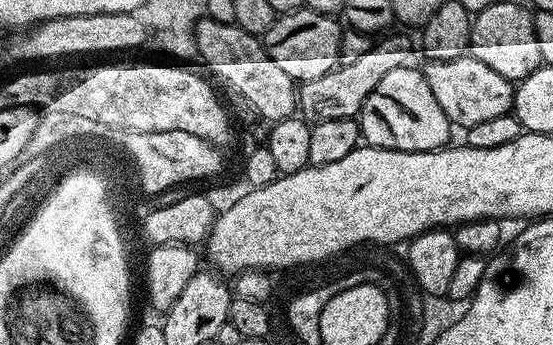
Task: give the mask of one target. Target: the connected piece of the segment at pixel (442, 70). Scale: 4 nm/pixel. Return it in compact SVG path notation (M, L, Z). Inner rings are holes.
M464 53L456 59L431 59L428 64L428 67L422 68L422 73L429 81L441 109L456 128L468 129L493 117L512 114L516 84L501 77L497 69L489 69L489 65L476 59L474 54Z

